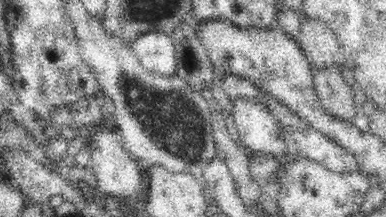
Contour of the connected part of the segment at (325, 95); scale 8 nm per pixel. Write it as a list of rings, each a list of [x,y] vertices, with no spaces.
[[[327,67],[325,71],[315,68],[314,84],[320,102],[327,114],[343,123],[362,123],[353,87],[343,78],[337,67]]]

